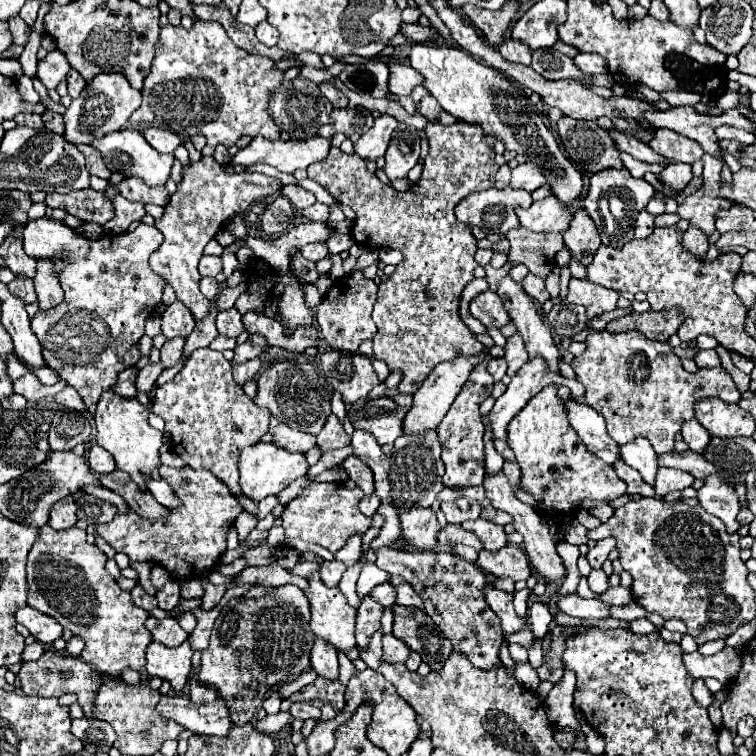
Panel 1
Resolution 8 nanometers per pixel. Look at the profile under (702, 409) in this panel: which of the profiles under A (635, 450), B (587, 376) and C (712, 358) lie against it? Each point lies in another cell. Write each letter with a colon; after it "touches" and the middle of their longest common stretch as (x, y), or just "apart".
A: apart
B: touches (712, 397)
C: apart

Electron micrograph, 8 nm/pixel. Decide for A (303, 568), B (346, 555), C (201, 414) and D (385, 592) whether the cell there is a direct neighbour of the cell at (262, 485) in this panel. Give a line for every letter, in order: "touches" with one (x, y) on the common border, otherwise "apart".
A: apart
B: apart
C: touches (238, 474)
D: apart

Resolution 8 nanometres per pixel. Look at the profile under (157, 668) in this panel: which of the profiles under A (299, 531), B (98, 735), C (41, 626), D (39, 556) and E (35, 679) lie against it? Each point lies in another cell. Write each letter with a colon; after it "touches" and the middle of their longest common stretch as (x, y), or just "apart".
A: apart
B: apart
C: apart
D: touches (144, 655)
E: apart

